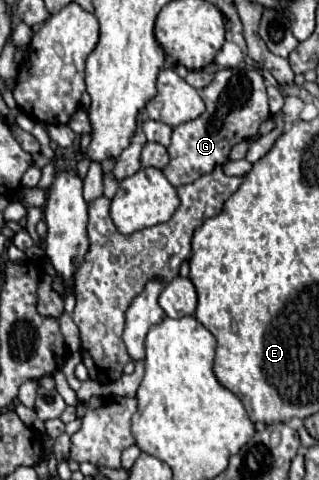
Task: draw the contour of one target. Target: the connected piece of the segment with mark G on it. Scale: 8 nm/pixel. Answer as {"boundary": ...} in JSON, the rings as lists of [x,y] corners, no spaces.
{"boundary":[[[252,67],[218,71],[214,81],[200,89],[200,97],[206,103],[206,111],[198,119],[178,125],[172,131],[172,143],[168,145],[170,163],[162,169],[162,173],[174,187],[192,183],[198,177],[214,171],[214,167],[224,165],[230,149],[238,143],[236,135],[248,135],[250,139],[258,133],[258,127],[270,119],[264,79]]]}

